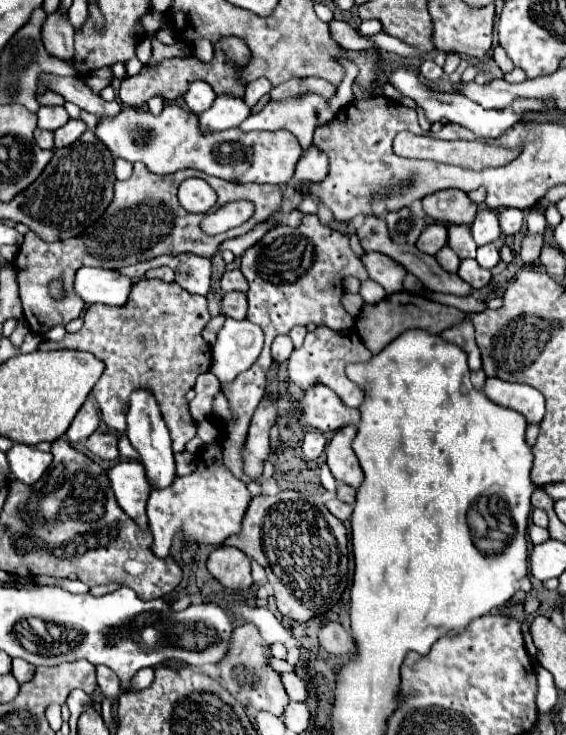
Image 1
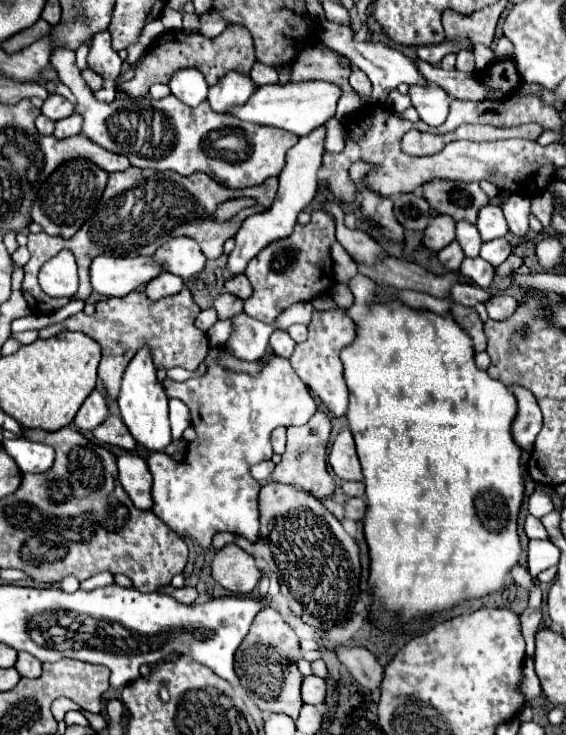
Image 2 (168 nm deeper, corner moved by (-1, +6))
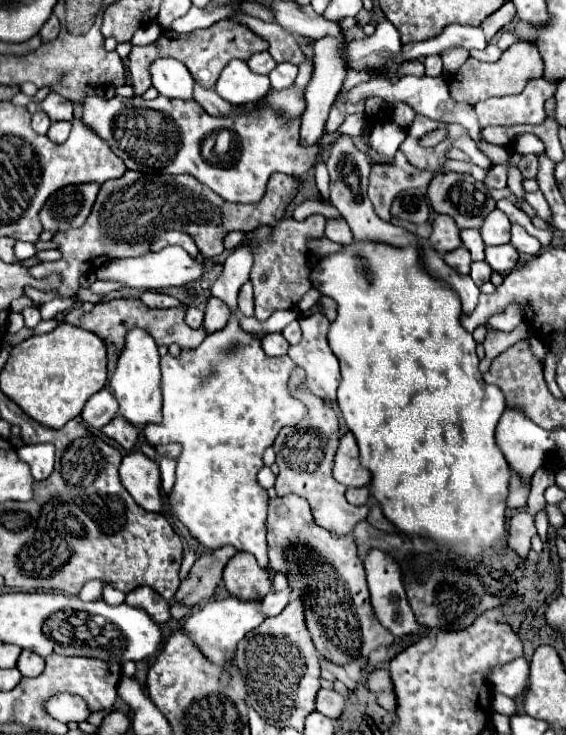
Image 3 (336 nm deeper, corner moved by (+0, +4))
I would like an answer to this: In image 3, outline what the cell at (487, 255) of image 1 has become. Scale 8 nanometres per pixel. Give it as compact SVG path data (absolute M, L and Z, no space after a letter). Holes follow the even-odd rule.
M501 244L501 246L487 246L485 248L485 262L501 274L507 274L513 270L517 264L519 252L511 244Z

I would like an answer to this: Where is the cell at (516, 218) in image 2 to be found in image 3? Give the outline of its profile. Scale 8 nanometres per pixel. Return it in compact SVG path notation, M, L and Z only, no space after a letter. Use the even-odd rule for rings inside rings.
M511 224L511 244L519 250L519 252L525 252L525 254L537 254L541 244L537 238L529 236L527 230L519 224Z

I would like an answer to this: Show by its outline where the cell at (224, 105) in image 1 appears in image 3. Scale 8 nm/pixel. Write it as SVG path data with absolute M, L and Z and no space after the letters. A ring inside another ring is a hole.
M235 60L223 68L215 84L215 92L231 104L247 104L259 100L269 86L269 76L255 74L245 62Z

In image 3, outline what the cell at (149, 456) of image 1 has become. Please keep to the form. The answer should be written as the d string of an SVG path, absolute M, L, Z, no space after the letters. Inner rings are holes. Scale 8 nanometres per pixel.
M141 328L129 330L125 338L125 348L119 356L117 370L113 372L109 384L113 388L113 396L119 402L119 414L137 428L145 428L147 424L159 424L163 420L161 414L161 390L159 390L159 354L157 344L149 332Z

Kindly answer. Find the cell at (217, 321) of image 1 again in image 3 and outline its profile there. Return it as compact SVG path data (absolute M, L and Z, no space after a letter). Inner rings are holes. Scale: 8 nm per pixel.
M189 308L187 310L187 316L185 316L185 322L191 326L191 328L199 328L203 324L203 310L199 308Z

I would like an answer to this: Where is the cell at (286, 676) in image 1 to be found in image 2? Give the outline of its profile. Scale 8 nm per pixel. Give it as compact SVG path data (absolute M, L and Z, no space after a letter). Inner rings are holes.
M306 676L302 684L302 700L306 704L322 704L326 698L326 682L318 676Z

